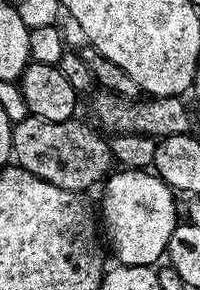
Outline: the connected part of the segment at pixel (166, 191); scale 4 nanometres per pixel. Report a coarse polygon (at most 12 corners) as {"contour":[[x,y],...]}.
{"contour":[[113,171],[100,216],[114,260],[157,265],[180,222],[153,171]]}

